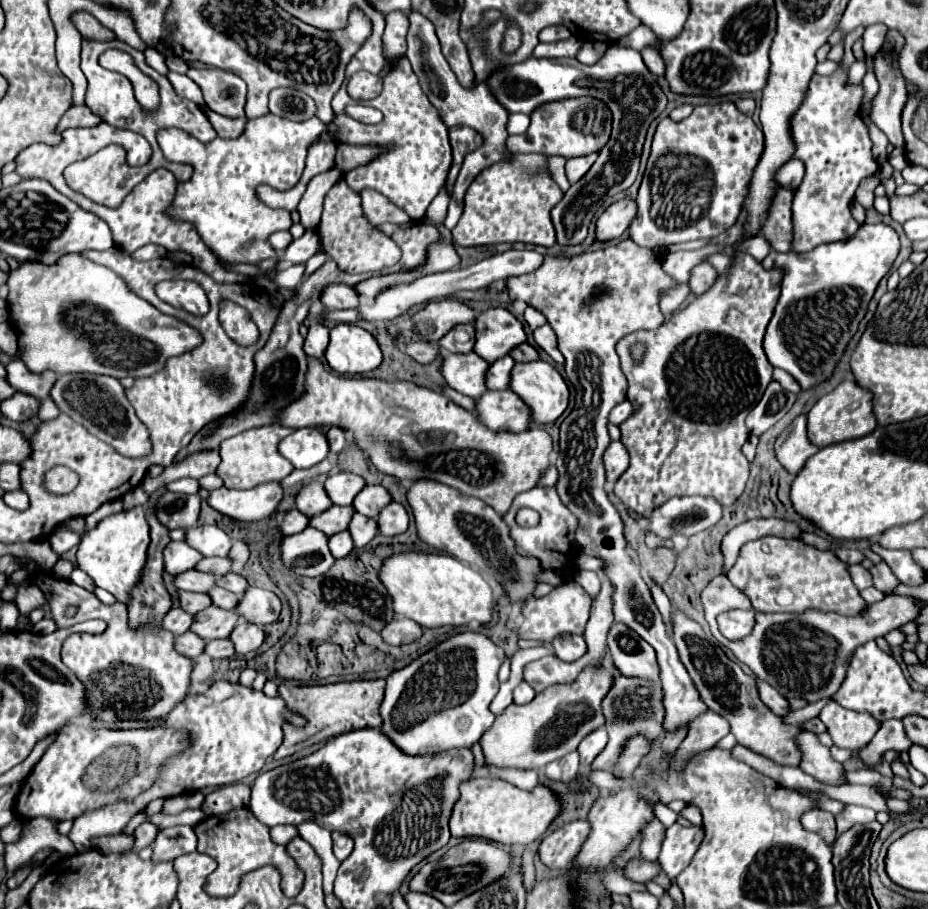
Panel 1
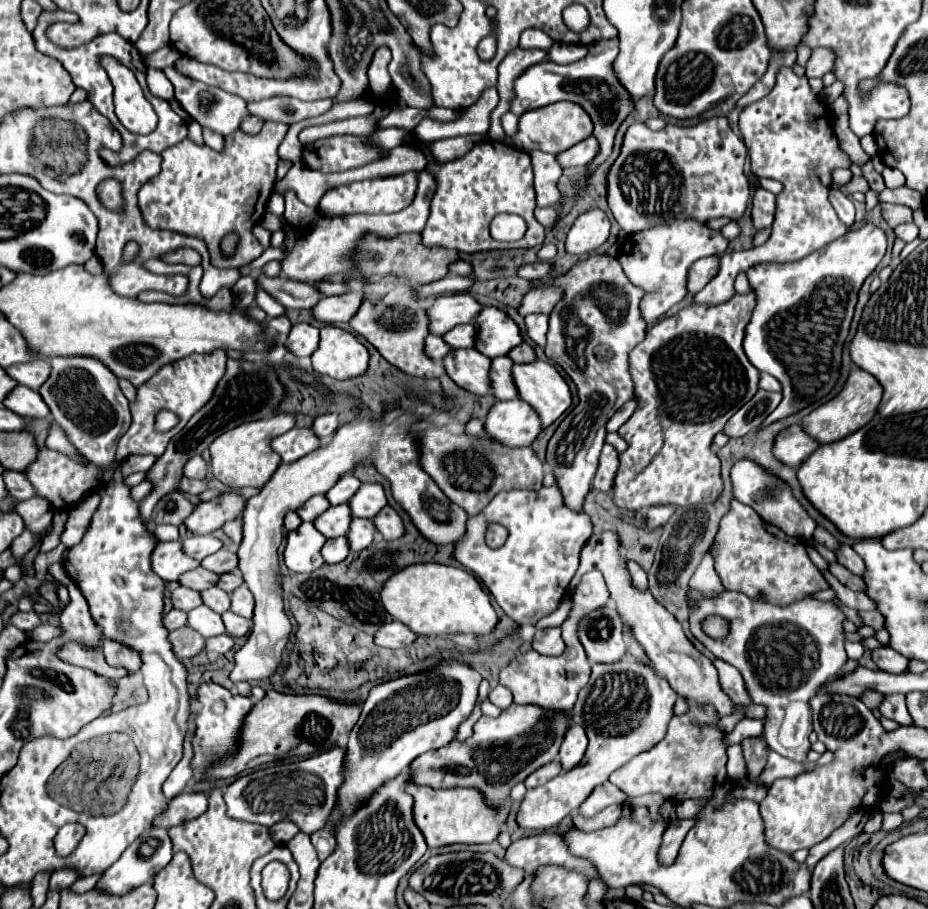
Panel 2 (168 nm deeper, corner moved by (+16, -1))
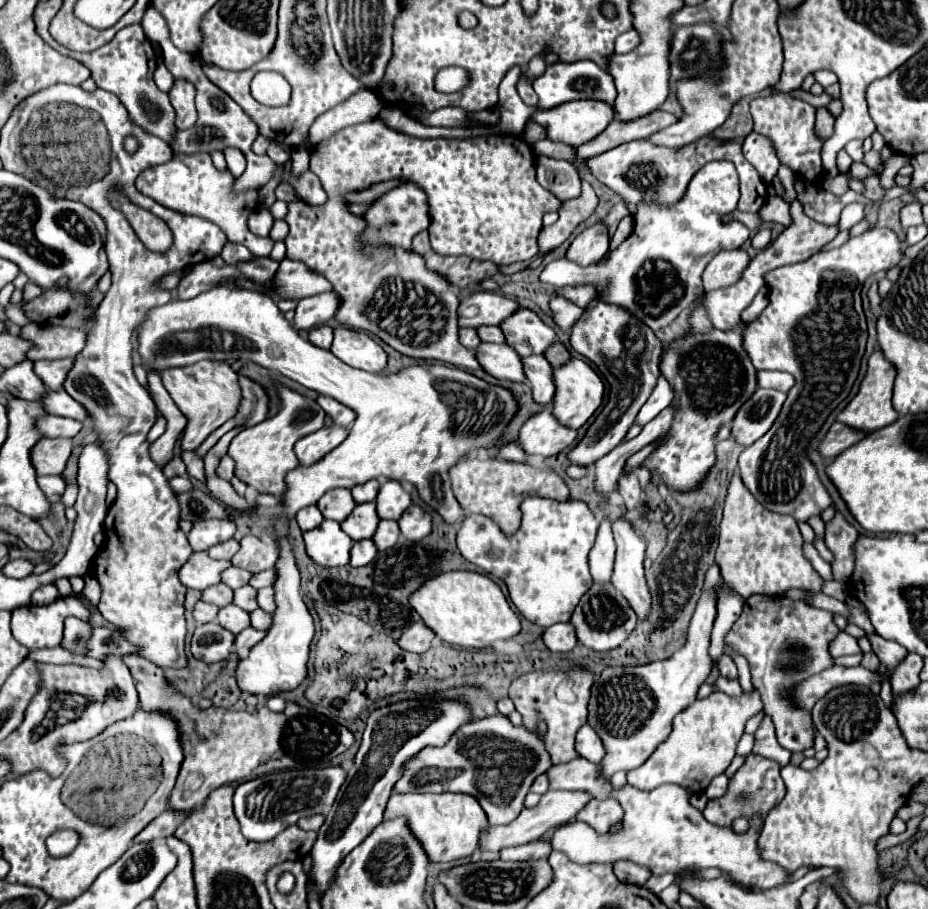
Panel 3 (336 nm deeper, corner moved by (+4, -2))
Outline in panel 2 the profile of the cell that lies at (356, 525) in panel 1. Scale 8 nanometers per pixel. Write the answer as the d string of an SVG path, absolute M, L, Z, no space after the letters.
M354 519L350 525L350 533L348 533L350 549L352 551L366 549L374 541L374 533L376 533L376 527L372 519Z

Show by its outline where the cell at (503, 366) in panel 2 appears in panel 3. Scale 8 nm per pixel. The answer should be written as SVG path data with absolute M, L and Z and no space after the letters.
M526 356L522 360L524 376L532 388L532 398L536 404L550 404L554 396L552 384L552 366L544 356Z

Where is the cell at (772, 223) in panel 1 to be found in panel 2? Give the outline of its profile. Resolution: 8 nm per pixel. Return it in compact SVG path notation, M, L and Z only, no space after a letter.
M758 187L754 197L752 197L752 221L756 229L770 227L774 221L774 211L776 211L776 197L774 193Z

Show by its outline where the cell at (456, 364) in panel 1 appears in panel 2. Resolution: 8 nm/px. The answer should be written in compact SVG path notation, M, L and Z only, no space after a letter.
M454 349L444 357L446 373L464 389L476 395L492 393L488 379L490 359L476 349Z

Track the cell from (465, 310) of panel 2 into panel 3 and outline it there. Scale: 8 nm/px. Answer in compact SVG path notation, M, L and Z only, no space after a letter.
M476 292L460 302L458 326L478 328L482 324L498 326L500 320L508 318L518 304L499 292Z

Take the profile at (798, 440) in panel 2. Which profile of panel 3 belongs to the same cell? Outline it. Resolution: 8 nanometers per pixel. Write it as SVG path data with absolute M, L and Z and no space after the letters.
M834 422L830 426L830 430L826 432L826 436L820 440L818 444L818 452L822 454L822 458L832 460L834 456L838 456L840 450L846 450L848 446L856 444L860 438L864 438L862 432L856 432L840 422Z

